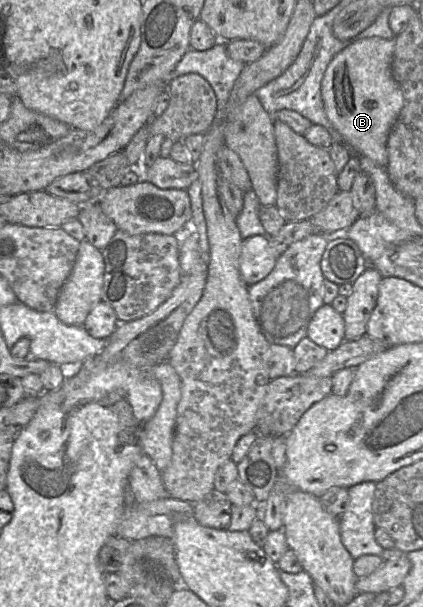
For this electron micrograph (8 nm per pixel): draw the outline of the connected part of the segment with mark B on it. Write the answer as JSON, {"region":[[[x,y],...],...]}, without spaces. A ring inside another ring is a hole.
{"region":[[[373,36],[360,39],[337,53],[321,83],[326,114],[342,135],[349,151],[356,151],[380,166],[387,166],[387,141],[403,107],[403,92],[391,74],[394,39]]]}

